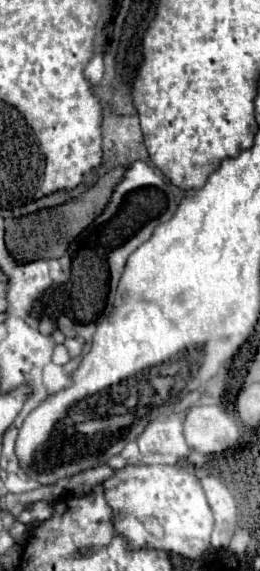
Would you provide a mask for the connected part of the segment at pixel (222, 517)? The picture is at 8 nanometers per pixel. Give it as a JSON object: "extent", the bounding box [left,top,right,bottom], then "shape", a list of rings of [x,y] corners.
{"extent":[201,477,237,545],"shape":[[[201,477],[201,483],[215,515],[215,543],[227,545],[237,527],[237,503],[233,493],[215,477]]]}

